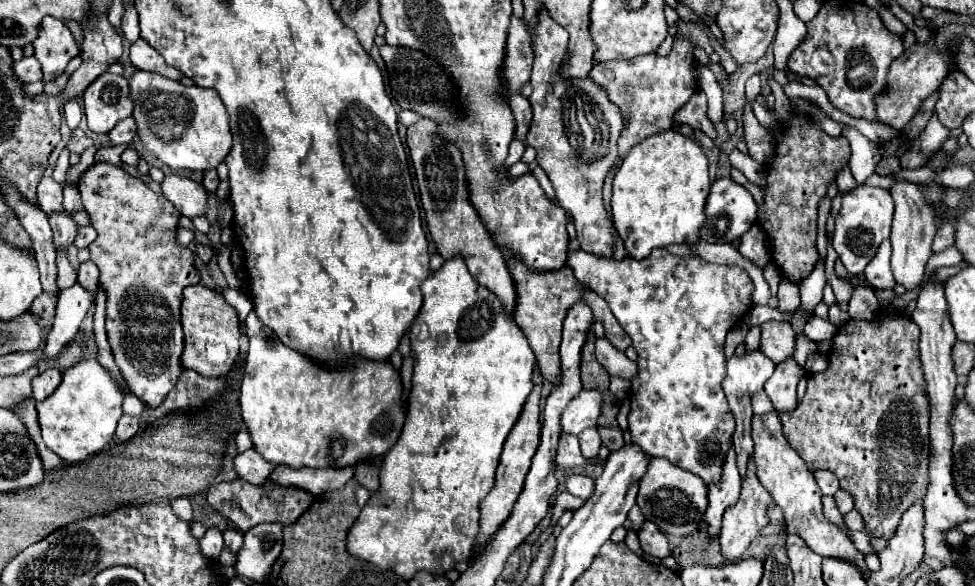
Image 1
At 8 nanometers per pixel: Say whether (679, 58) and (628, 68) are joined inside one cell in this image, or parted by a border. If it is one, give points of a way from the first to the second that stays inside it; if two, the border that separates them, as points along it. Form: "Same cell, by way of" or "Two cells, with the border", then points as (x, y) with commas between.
Same cell, by way of (667, 72), (647, 71)

